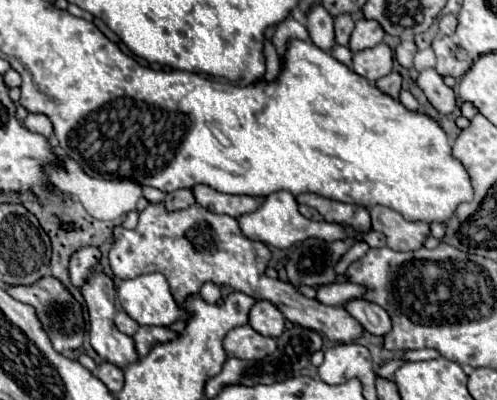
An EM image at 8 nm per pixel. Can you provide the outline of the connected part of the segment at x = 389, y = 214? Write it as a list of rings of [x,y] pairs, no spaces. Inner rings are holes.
[[[385,206],[369,208],[373,230],[383,232],[391,250],[417,250],[423,246],[425,234],[429,234],[427,222],[405,220],[399,212]]]

